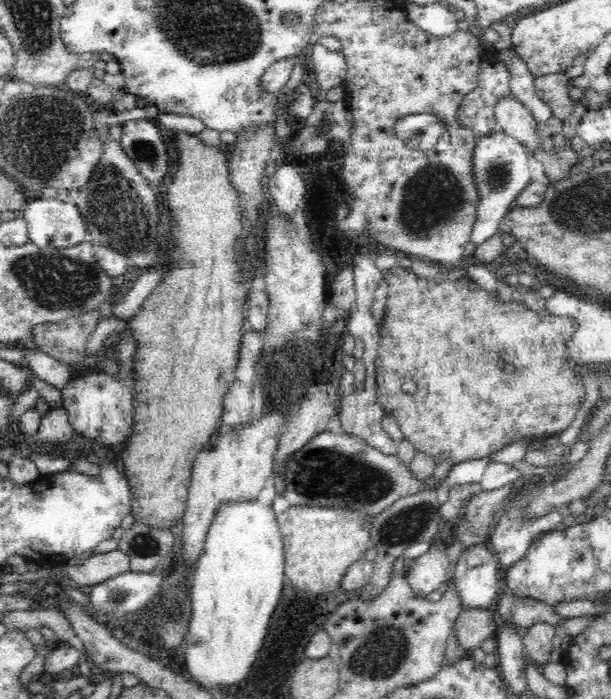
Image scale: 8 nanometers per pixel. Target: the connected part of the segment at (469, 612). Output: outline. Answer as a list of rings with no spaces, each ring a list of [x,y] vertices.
[[[464,608],[456,619],[454,632],[460,648],[467,651],[479,648],[486,638],[494,635],[498,627],[499,621],[493,608]]]

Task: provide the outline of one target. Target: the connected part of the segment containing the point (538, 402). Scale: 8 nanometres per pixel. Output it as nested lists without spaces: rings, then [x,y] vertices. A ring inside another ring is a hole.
[[[395,265],[389,270],[382,271],[383,281],[388,284],[388,300],[386,300],[386,316],[380,327],[380,342],[376,359],[377,401],[385,410],[385,414],[392,414],[397,418],[400,429],[404,433],[404,439],[412,442],[414,449],[424,452],[437,464],[450,460],[453,466],[470,460],[489,458],[490,454],[499,452],[502,448],[514,442],[524,441],[526,444],[540,442],[552,436],[560,435],[572,424],[582,400],[584,400],[584,382],[582,376],[578,376],[574,361],[568,356],[567,343],[576,330],[575,320],[570,317],[556,316],[548,311],[534,311],[528,309],[523,303],[512,299],[504,301],[498,297],[498,293],[488,293],[470,277],[460,277],[458,280],[444,280],[443,278],[422,279],[417,277],[411,269]],[[409,377],[416,381],[418,390],[416,394],[408,395],[402,391],[402,382]]]

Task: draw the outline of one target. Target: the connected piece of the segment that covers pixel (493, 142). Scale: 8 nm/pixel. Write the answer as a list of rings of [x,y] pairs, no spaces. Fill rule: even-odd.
[[[500,129],[490,135],[478,138],[473,148],[472,166],[473,180],[478,192],[477,219],[473,224],[471,242],[483,244],[498,233],[498,225],[509,211],[510,205],[515,205],[516,196],[530,181],[528,170],[528,151],[515,137],[511,137]]]

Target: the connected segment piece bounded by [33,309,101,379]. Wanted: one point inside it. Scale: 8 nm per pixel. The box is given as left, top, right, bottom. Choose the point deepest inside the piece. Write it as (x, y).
(65, 340)

